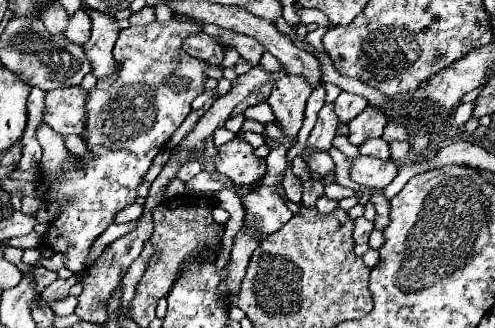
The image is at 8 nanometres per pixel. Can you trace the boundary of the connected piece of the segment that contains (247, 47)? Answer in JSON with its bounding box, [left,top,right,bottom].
[204,24,266,64]

